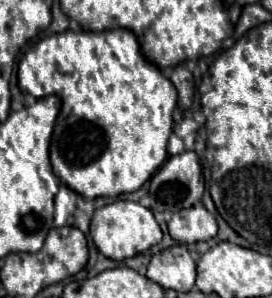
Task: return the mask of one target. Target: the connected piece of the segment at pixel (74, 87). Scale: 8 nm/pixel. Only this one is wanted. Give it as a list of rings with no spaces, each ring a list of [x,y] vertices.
[[[130,30],[52,34],[35,43],[22,56],[17,70],[18,86],[34,98],[56,95],[62,100],[62,114],[68,128],[54,128],[50,160],[54,174],[84,198],[118,196],[138,190],[168,158],[166,144],[172,134],[172,110],[176,88],[162,72],[140,54],[140,44]]]

